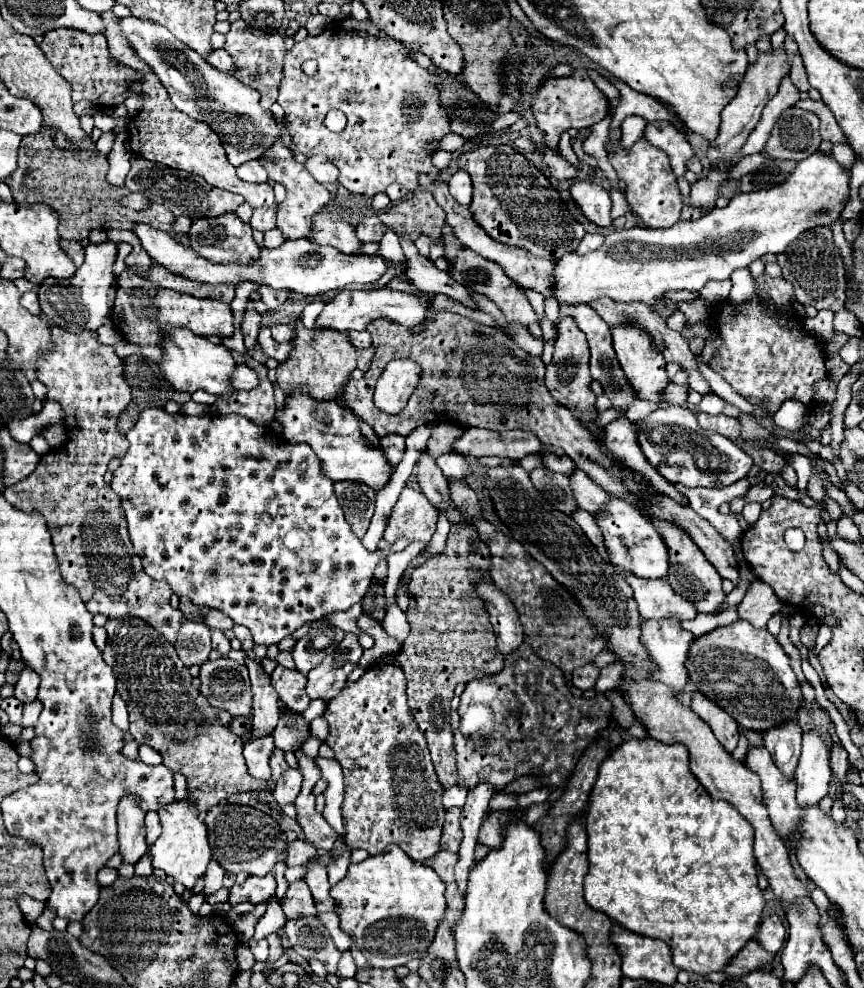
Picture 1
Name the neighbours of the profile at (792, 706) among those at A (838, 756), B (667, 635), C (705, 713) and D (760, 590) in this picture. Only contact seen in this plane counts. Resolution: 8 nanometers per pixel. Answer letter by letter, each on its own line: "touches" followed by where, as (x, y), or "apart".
A: apart
B: touches (685, 659)
C: touches (717, 706)
D: touches (752, 623)

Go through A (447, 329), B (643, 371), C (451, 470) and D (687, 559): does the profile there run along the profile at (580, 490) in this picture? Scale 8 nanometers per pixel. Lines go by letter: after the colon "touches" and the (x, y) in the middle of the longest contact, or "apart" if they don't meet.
A: touches (593, 480)
B: apart
C: apart
D: apart

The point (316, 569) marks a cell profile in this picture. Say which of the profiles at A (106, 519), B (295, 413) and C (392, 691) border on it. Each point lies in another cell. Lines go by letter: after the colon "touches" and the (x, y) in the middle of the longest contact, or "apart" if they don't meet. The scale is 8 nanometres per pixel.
A: touches (132, 543)
B: touches (315, 455)
C: apart

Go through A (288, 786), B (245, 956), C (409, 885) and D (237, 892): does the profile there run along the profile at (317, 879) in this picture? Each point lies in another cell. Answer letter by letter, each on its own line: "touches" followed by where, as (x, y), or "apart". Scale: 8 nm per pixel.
A: apart
B: apart
C: touches (332, 898)
D: apart

